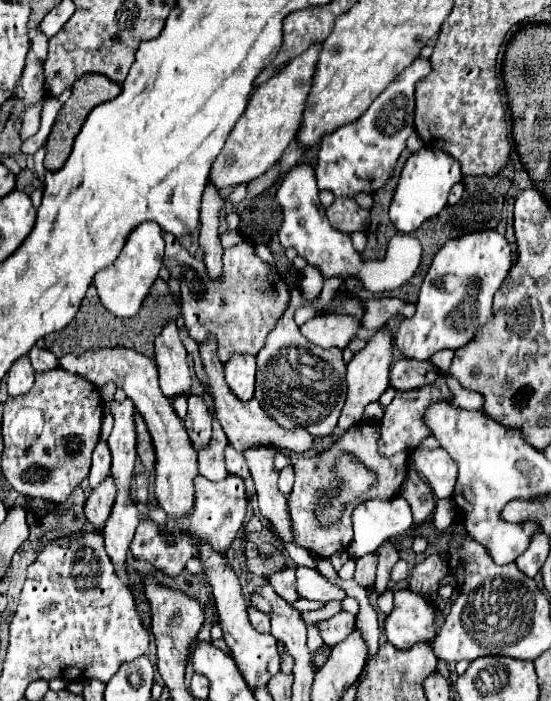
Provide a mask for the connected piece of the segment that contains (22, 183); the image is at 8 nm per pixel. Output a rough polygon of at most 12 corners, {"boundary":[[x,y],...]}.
{"boundary":[[21,170],[15,188],[31,194],[41,180],[31,170]]}

